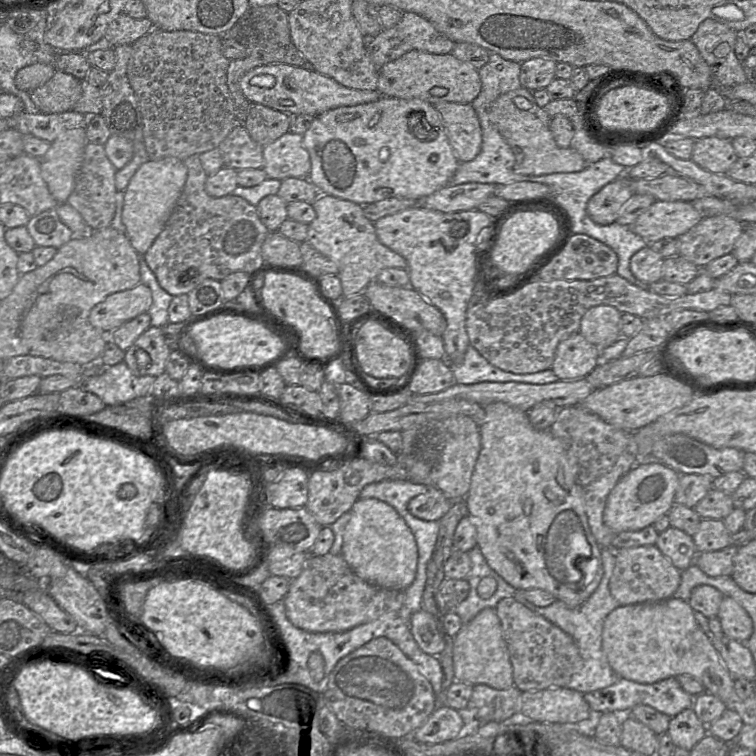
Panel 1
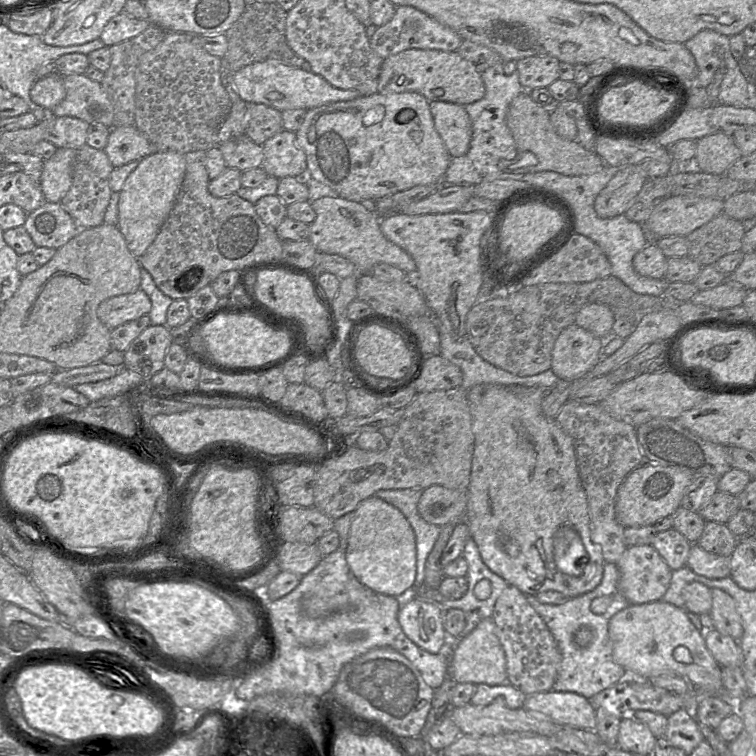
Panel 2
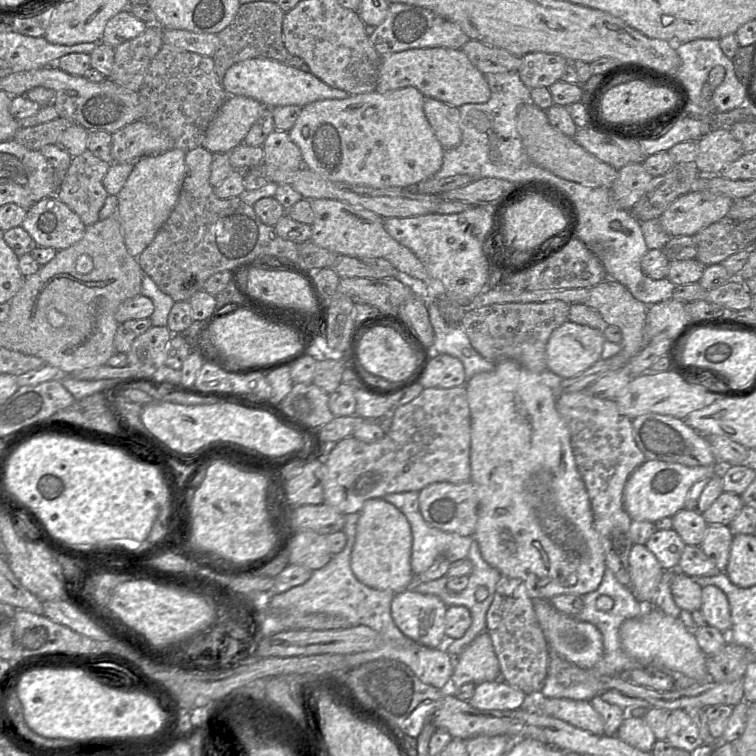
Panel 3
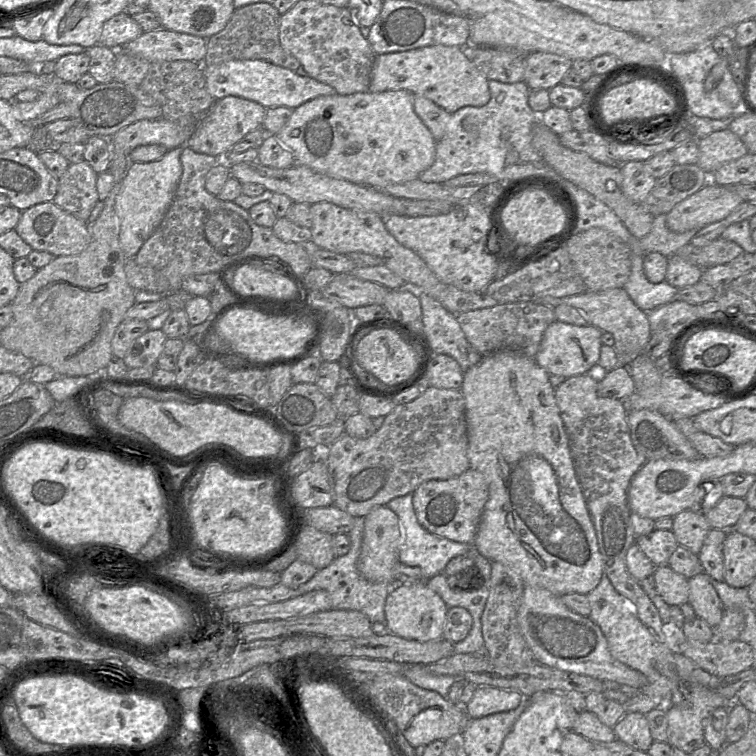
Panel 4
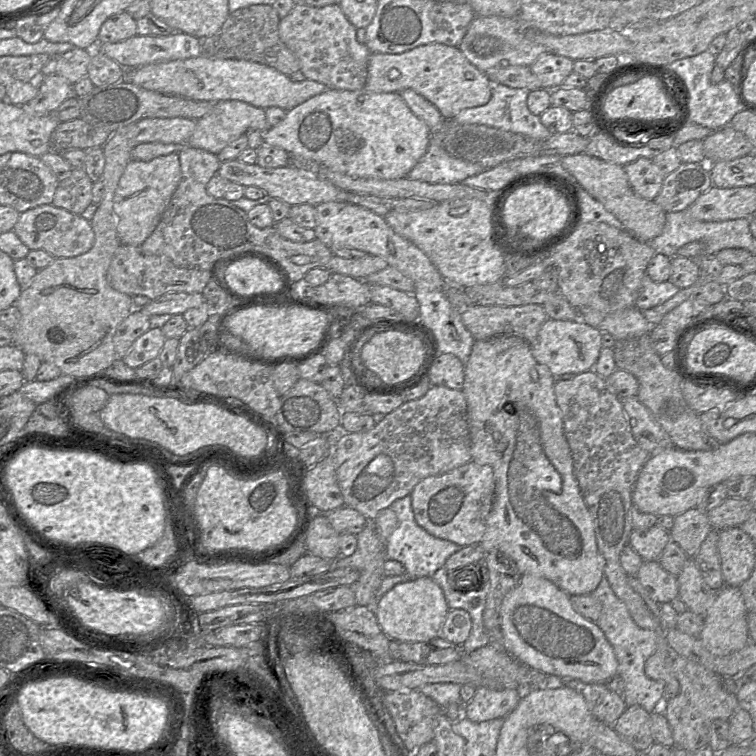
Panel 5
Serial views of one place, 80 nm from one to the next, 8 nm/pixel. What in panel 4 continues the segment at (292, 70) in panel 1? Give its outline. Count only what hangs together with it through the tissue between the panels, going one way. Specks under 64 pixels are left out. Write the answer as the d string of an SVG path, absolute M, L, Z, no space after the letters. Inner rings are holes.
M231 60L221 64L204 66L206 89L215 99L238 96L257 102L265 108L288 107L294 109L319 96L338 94L330 85L310 76L300 76L295 71L265 60Z

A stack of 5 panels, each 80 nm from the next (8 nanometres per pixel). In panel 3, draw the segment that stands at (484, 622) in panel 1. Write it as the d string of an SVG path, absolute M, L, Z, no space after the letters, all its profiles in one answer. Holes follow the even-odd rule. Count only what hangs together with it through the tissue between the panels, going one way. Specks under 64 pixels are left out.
M487 631L479 634L455 658L450 680L451 692L468 682L479 684L501 680L499 661Z

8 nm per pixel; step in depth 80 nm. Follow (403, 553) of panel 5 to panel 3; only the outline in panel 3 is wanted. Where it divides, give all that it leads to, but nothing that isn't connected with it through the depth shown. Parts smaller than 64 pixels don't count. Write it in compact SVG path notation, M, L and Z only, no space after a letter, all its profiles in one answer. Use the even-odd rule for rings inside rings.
M419 491L396 492L382 497L385 501L399 509L410 524L412 534L410 563L414 576L426 571L439 555L445 555L450 563L467 558L470 546L474 540L474 537L445 532L428 524L421 515L418 497Z

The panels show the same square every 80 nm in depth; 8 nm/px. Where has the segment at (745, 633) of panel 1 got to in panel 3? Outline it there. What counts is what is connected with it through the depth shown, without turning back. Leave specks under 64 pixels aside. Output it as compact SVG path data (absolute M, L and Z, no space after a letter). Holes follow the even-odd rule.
M714 585L702 587L700 611L706 623L723 633L731 627L731 616L728 599L725 593Z

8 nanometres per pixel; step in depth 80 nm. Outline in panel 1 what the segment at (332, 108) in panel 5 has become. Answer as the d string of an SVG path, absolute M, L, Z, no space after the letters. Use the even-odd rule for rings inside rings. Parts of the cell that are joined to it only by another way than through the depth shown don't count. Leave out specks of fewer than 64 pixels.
M382 96L377 101L355 106L343 106L328 110L315 116L310 128L303 134L303 145L308 150L311 170L308 179L327 194L340 199L349 200L359 205L366 205L391 197L402 197L412 200L423 200L435 191L448 185L458 168L459 161L449 143L442 118L435 106L421 99L401 99Z

